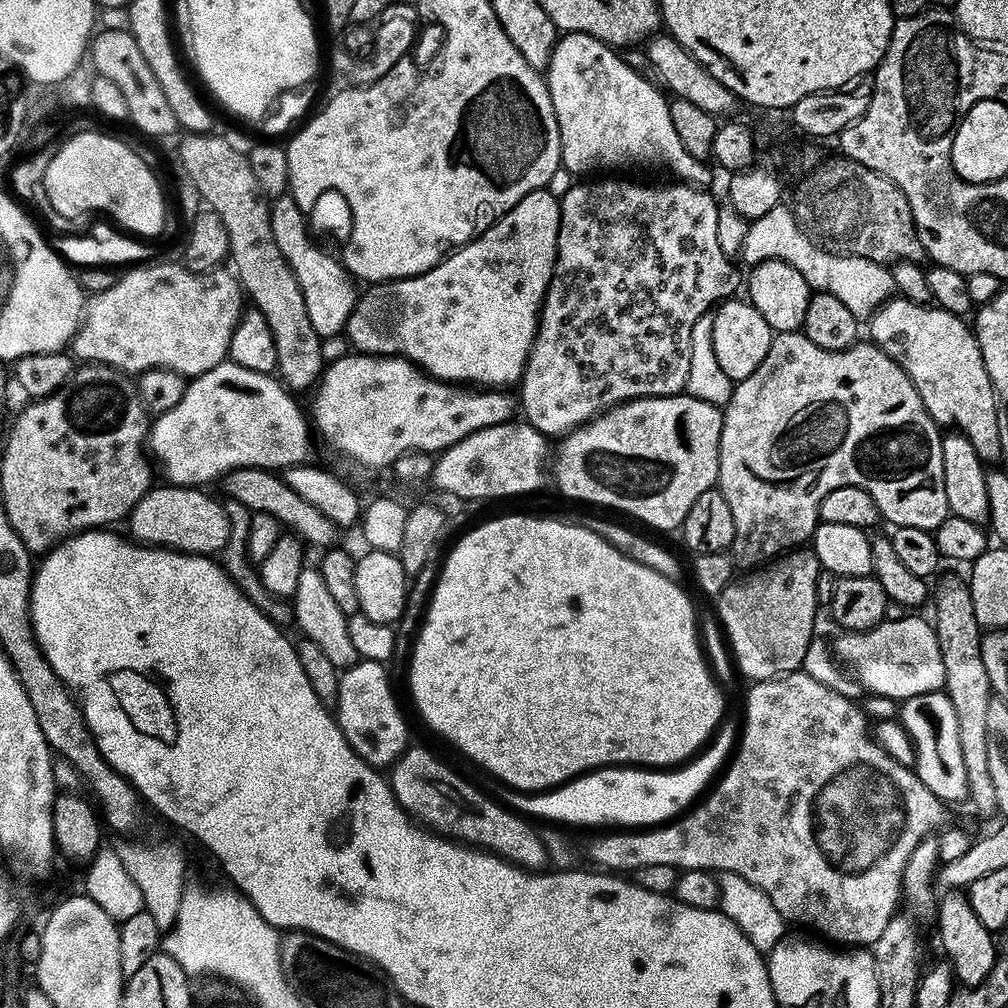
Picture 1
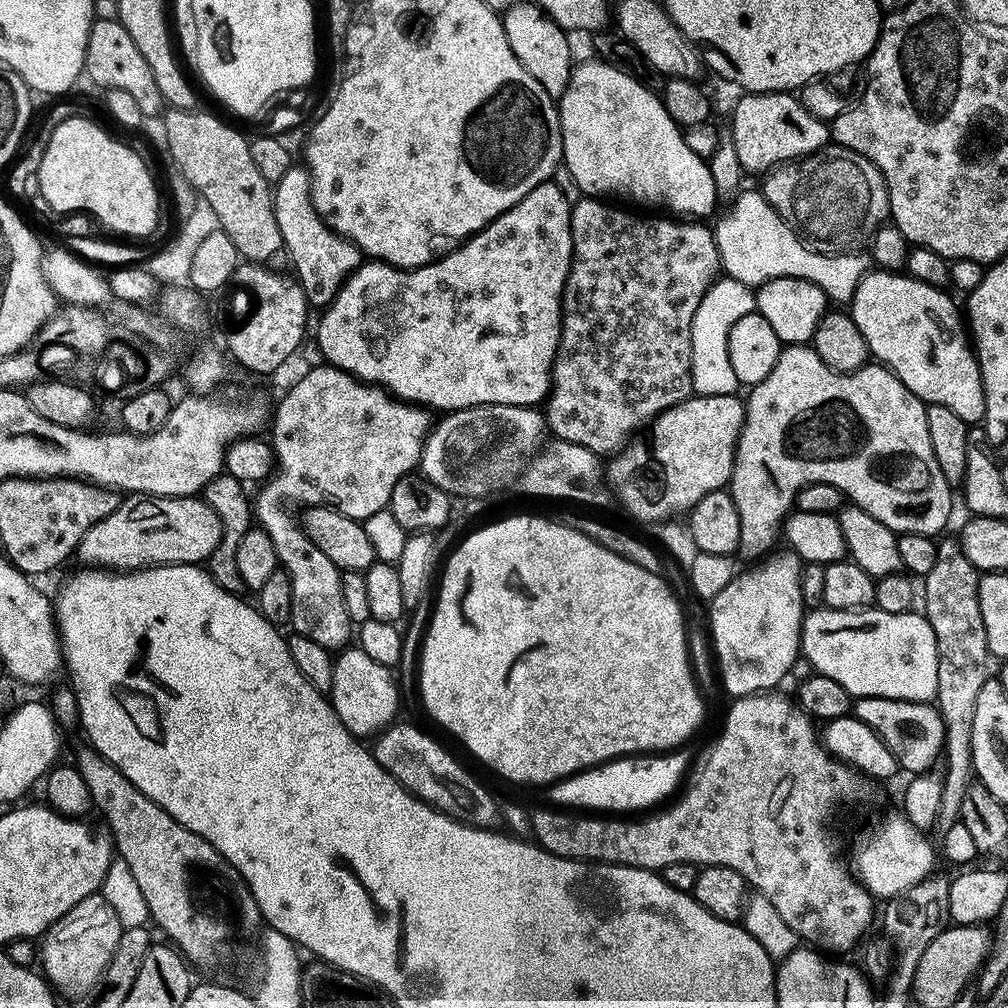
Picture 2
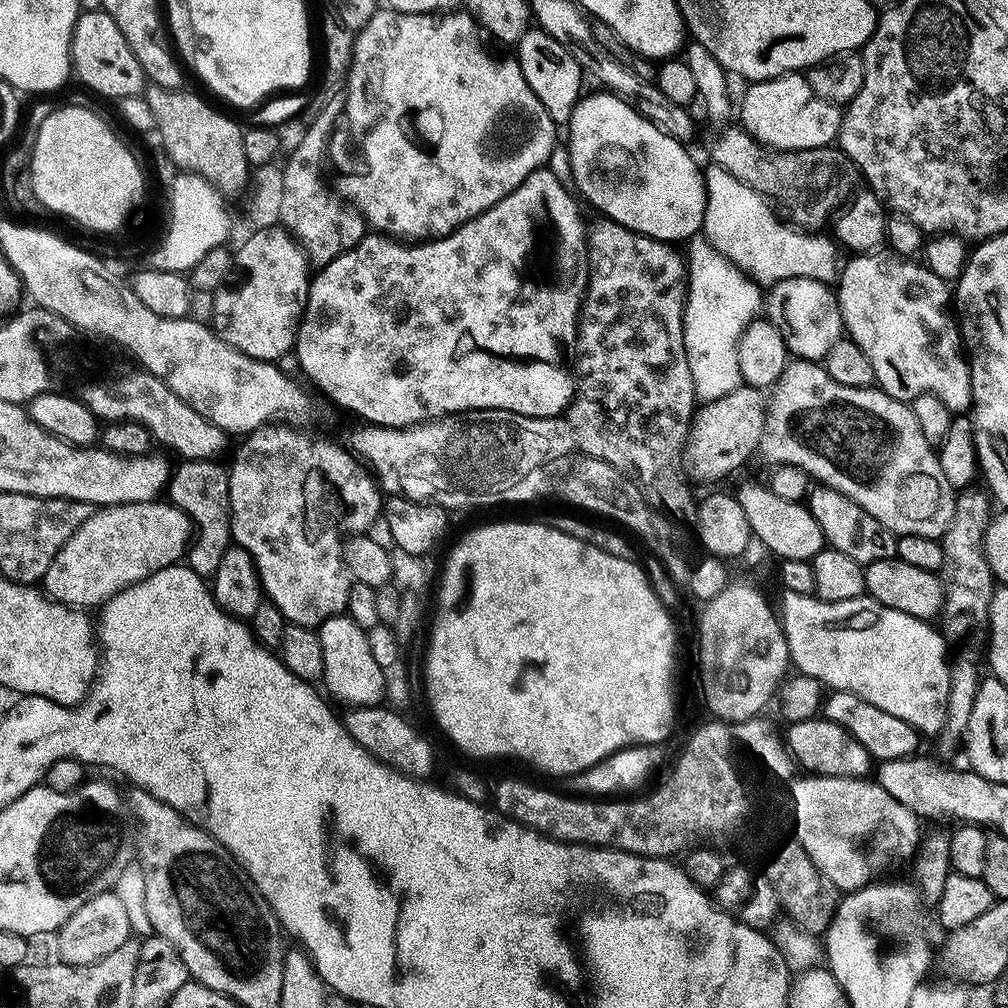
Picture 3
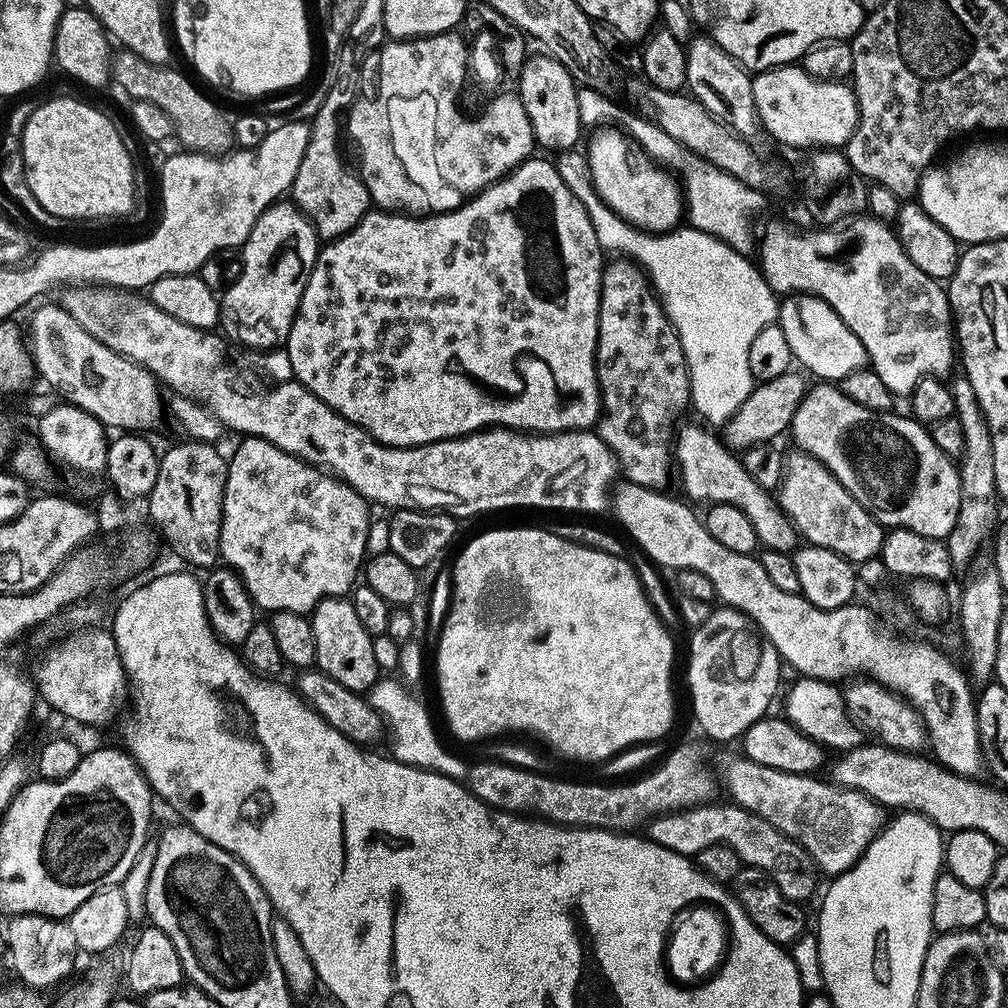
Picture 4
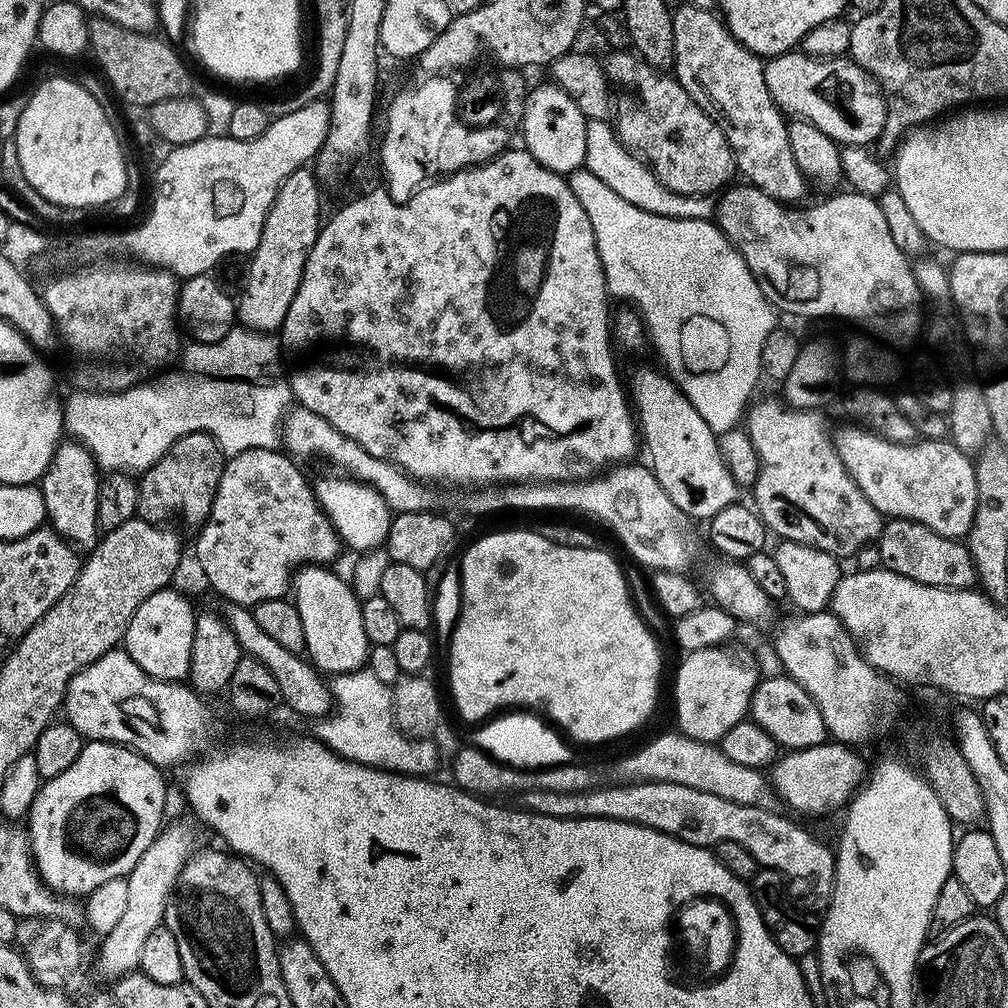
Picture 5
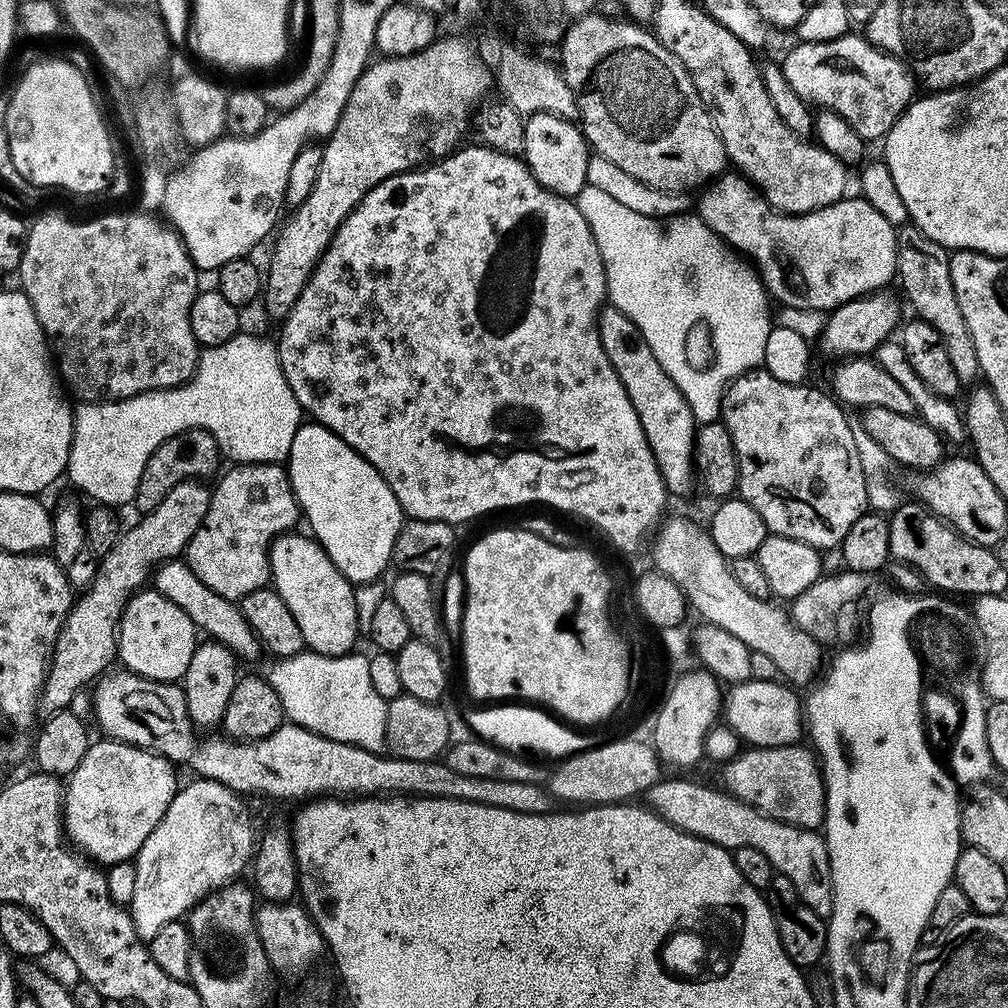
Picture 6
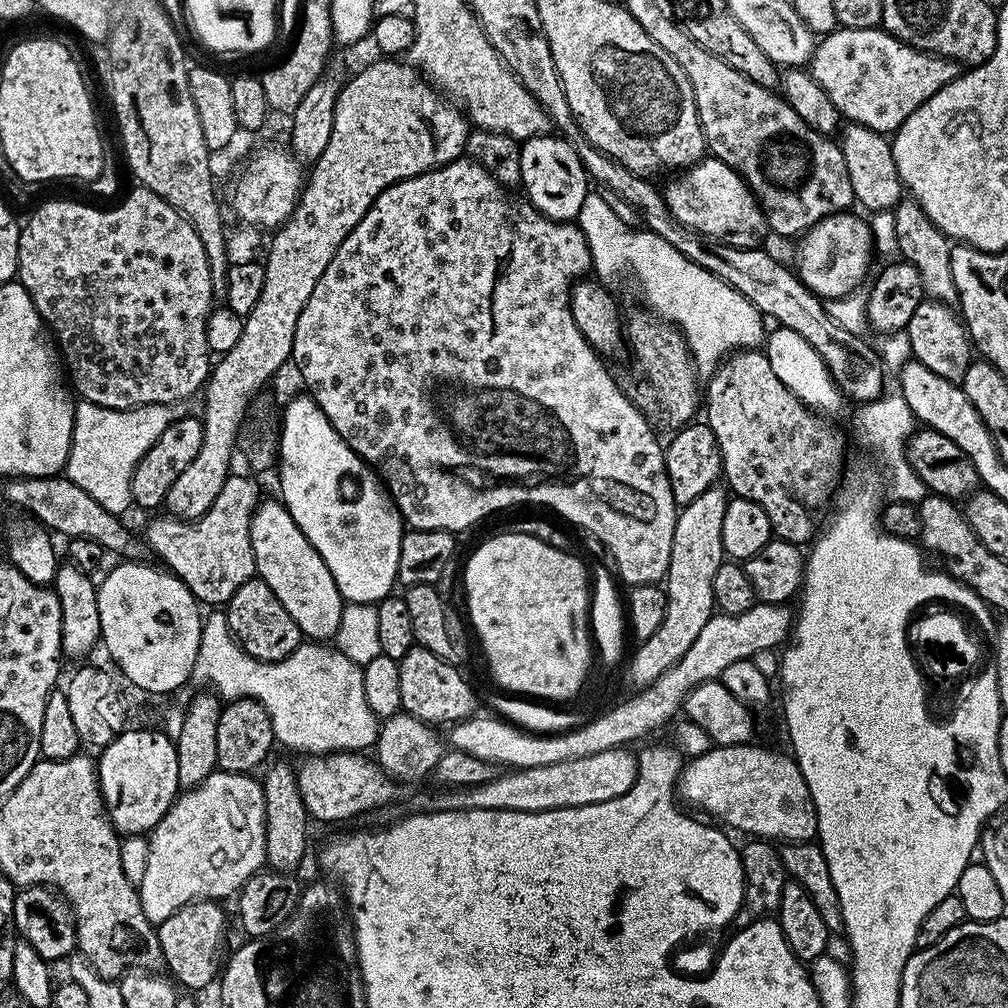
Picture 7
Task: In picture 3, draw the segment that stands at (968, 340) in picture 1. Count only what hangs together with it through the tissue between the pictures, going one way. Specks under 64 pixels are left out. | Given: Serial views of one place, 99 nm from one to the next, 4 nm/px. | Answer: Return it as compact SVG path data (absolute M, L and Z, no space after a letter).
M877 250L867 254L856 254L851 258L853 260L845 268L843 265L838 272L840 313L844 319L845 333L861 348L866 354L866 358L870 358L870 366L874 366L874 374L876 375L875 383L883 392L890 394L890 398L894 398L895 400L911 402L915 396L924 396L929 392L938 398L942 398L942 402L946 402L946 406L953 414L967 413L972 406L972 369L966 359L965 353L962 351L962 337L957 321L950 311L949 281L938 278L938 274L934 274L923 263L917 262L912 258L897 256L891 250Z

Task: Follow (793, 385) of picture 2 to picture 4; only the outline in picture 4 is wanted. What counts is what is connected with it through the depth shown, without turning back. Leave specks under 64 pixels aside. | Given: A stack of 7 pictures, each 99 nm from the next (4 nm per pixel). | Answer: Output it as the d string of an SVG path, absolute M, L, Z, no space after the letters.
M816 382L809 387L803 398L800 400L798 410L792 419L792 427L790 436L796 439L795 447L812 456L818 462L822 462L830 470L830 474L834 474L834 478L838 478L838 482L842 482L842 486L846 486L846 490L850 490L850 494L854 494L854 498L858 498L858 502L863 508L871 514L879 524L884 525L885 529L909 528L914 530L914 534L926 534L935 540L944 540L950 534L950 530L954 530L954 522L958 518L958 502L960 501L960 473L957 465L954 463L953 457L947 456L941 448L934 442L931 431L919 420L911 415L895 416L895 411L875 412L866 406L858 406L858 402L854 402L850 398L846 398L846 394L842 394L839 386L832 382Z

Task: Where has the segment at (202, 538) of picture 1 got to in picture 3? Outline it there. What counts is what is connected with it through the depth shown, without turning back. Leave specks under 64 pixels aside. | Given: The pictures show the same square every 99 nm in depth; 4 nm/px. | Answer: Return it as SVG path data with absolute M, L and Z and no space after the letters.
M167 499L100 506L90 518L86 518L86 522L82 522L82 526L78 526L78 530L74 530L74 534L70 534L70 542L54 554L54 562L50 562L50 570L46 570L42 588L53 600L69 604L72 608L92 610L92 607L95 609L112 596L117 596L123 588L150 578L150 574L158 574L158 570L181 563L193 540L192 519Z

